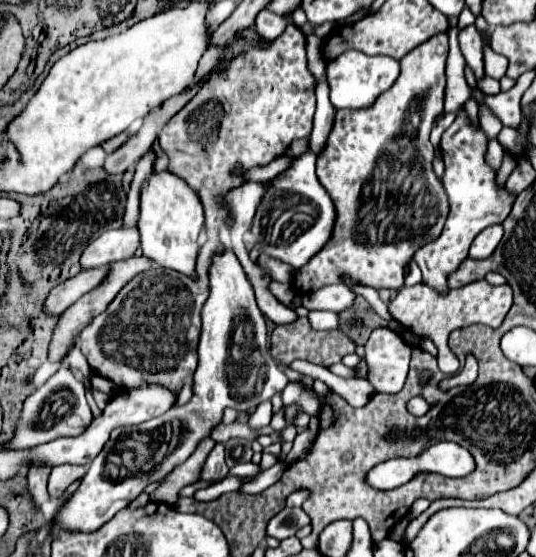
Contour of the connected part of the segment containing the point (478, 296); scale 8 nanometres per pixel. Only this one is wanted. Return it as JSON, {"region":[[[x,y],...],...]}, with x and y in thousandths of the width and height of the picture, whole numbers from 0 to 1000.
{"region":[[[901,501],[901,504],[882,504],[882,508],[856,515],[856,519],[838,519],[838,526],[830,526],[830,530],[819,530],[808,519],[797,519],[797,512],[782,508],[771,515],[748,515],[726,544],[726,562],[741,580],[748,580],[771,601],[789,605],[789,609],[804,609],[815,623],[819,662],[826,670],[845,673],[856,662],[856,645],[849,641],[849,634],[834,619],[841,594],[864,591],[875,583],[890,583],[890,580],[909,583],[916,591],[931,591],[946,558],[953,555],[953,544],[957,544],[957,526],[953,526],[953,515],[946,508],[924,515]]]}

